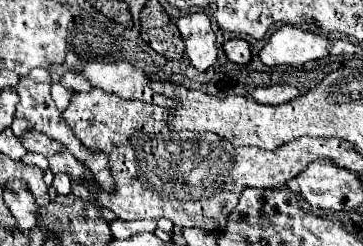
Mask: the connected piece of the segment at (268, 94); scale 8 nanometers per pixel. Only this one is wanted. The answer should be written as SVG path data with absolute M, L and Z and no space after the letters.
M271 85L271 87L259 87L251 93L251 97L263 105L281 105L291 101L293 97L299 97L299 89L291 85Z

